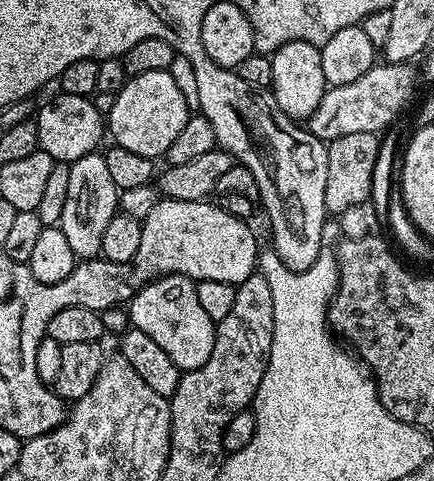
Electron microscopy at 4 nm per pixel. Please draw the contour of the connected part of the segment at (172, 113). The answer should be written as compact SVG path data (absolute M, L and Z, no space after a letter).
M171 71L138 74L124 84L124 89L116 93L114 108L106 116L106 128L113 136L115 147L131 150L153 158L163 157L170 150L170 142L186 126L190 115L190 105L174 83Z

